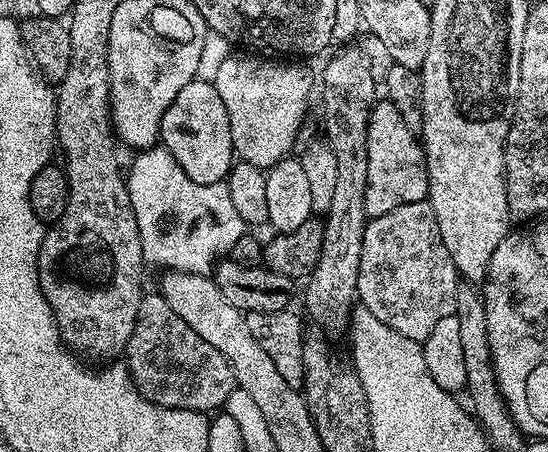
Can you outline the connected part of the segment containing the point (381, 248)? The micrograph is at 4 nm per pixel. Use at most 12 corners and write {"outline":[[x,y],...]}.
{"outline":[[428,201],[366,222],[357,299],[424,344],[458,282]]}

